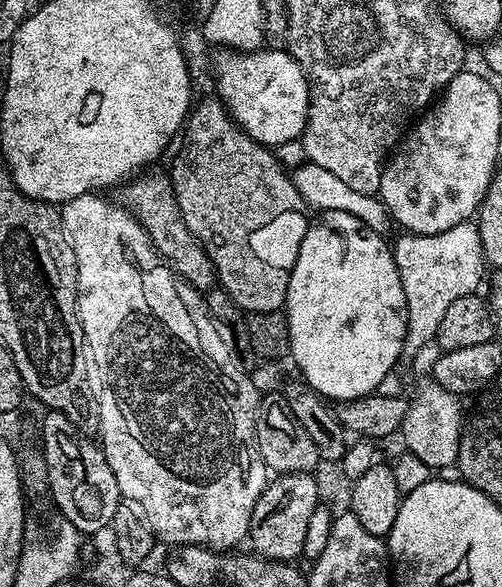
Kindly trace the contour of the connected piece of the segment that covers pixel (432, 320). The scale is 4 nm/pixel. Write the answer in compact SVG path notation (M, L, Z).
M472 220L455 225L443 233L429 235L412 235L410 233L399 233L395 243L393 239L393 250L395 253L395 264L399 270L402 281L402 289L405 291L406 303L406 340L403 343L403 350L406 356L414 355L413 367L419 373L429 373L437 363L442 351L439 343L435 341L437 326L445 317L449 306L457 301L458 297L465 297L474 294L483 275L485 260L483 258L483 246L481 245L480 231L478 224Z

